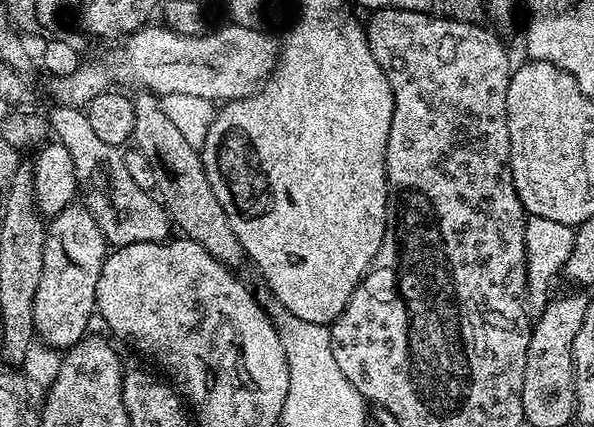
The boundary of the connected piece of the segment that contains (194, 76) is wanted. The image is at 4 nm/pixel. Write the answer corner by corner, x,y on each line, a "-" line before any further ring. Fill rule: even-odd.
149,23
135,33
127,34
109,57
85,60
74,75
51,78
55,100
62,105
84,107
90,99
109,92
113,87
140,85
136,87
143,87
161,98
166,95
198,95
213,103
223,103
250,96
276,69
280,46
277,38
263,33
263,28
251,29
225,23
213,33
197,35
178,33
163,24
156,24

